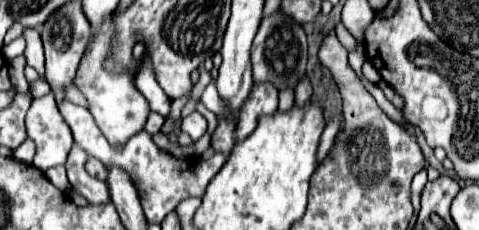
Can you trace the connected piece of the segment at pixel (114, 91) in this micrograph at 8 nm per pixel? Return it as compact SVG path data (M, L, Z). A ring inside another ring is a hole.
M108 17L100 31L96 33L90 51L84 55L78 75L74 79L74 85L84 93L84 97L90 103L90 113L96 121L96 125L100 127L100 131L104 133L104 137L108 139L110 145L118 145L118 143L126 143L132 135L140 133L146 117L148 117L148 103L142 97L142 93L134 87L134 75L114 75L110 71L104 69L104 59L110 51L110 41L114 37L114 29L112 29L112 17Z

